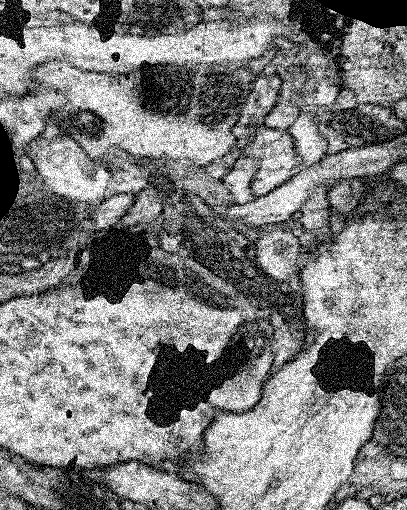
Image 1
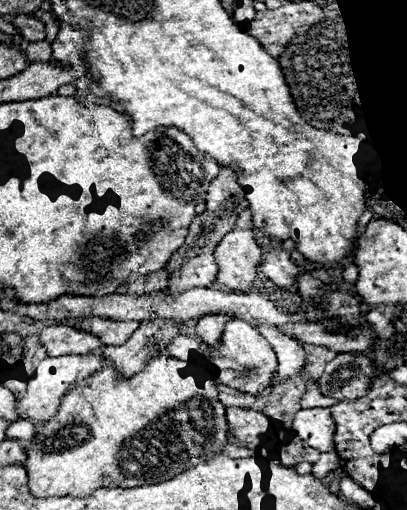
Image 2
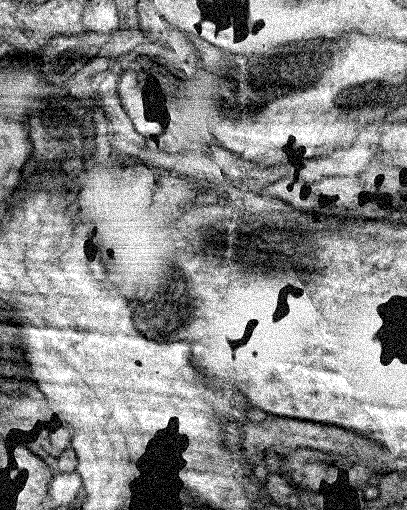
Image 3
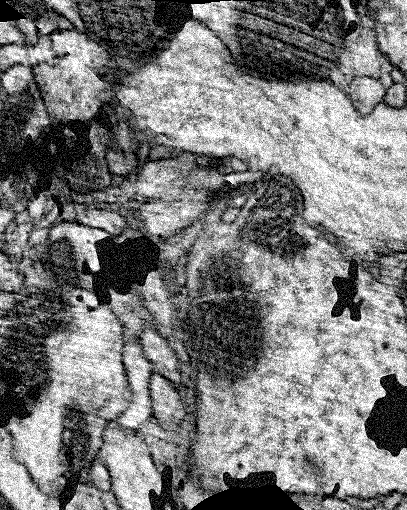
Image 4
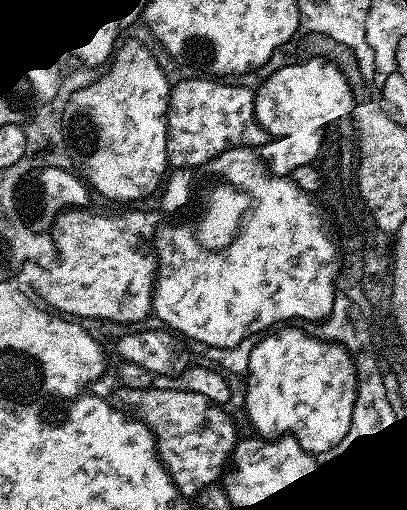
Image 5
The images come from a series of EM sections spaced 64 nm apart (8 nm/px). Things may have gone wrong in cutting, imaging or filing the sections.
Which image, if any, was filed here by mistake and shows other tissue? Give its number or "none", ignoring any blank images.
5

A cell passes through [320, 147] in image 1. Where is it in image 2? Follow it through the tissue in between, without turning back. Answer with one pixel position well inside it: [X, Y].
[291, 358]

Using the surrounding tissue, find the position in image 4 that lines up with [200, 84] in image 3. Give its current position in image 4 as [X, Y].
[29, 287]

